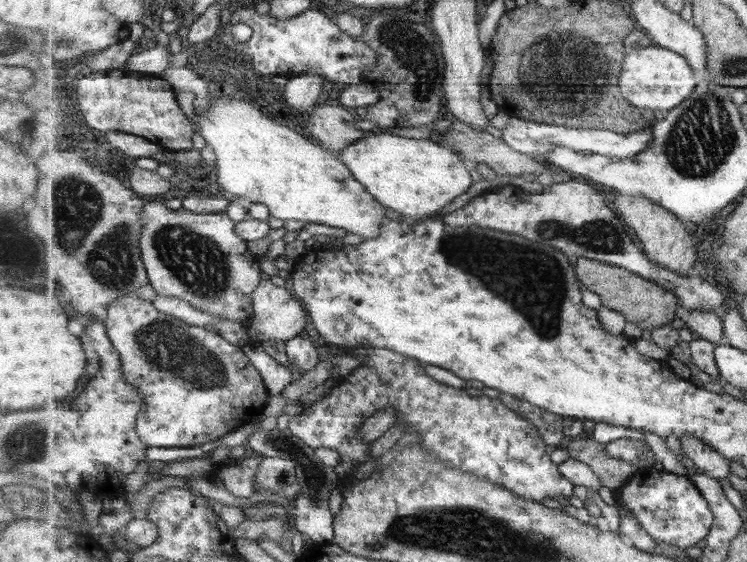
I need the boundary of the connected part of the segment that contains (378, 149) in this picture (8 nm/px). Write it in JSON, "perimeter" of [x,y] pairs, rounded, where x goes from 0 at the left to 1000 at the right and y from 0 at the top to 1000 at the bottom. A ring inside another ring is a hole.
{"perimeter":[[[499,237],[469,256],[454,274],[470,308],[506,359],[545,388],[576,388],[585,374],[622,345],[633,327],[629,297],[609,267],[580,247]]]}

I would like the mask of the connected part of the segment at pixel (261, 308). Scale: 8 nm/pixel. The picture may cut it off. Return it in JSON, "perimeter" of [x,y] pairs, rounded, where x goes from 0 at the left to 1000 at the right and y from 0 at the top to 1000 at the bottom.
{"perimeter":[[[353,493],[339,527],[340,566],[332,582],[336,607],[378,605],[380,610],[399,600],[406,587],[416,585],[416,568],[406,539],[392,525],[392,518],[368,509]]]}

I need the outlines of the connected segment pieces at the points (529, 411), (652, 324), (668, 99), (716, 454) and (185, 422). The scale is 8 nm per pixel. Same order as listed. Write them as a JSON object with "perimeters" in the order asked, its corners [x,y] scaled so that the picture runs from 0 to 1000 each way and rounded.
{"perimeters":[[[[672,699],[669,710],[684,724],[684,730],[700,738],[700,744],[708,751],[716,753],[732,790],[748,790],[756,776],[771,779],[783,762],[779,747],[735,733],[735,730],[716,722],[705,712],[697,712],[685,701]]],[[[775,457],[768,463],[768,479],[779,511],[805,527],[809,544],[837,560],[839,571],[855,585],[874,587],[896,578],[906,568],[909,528],[892,512],[871,502],[838,477],[821,473],[791,459]]],[[[871,78],[855,82],[841,96],[834,110],[831,155],[838,176],[858,196],[894,199],[917,181],[933,157],[929,121],[914,98],[901,89]]],[[[928,774],[909,781],[913,786],[914,804],[933,829],[934,840],[944,840],[960,854],[979,843],[977,820],[959,797]]],[[[178,521],[150,537],[143,546],[143,568],[138,575],[146,601],[161,626],[170,680],[190,701],[193,721],[182,763],[198,794],[256,795],[285,783],[290,786],[301,772],[352,740],[363,701],[351,665],[324,617],[309,612],[293,591],[229,566],[214,555],[205,536],[190,534]]]]}

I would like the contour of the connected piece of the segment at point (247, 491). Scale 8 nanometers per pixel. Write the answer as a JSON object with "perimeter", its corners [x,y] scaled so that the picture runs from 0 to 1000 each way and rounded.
{"perimeter":[[[351,810],[317,819],[308,815],[288,826],[281,847],[288,851],[290,865],[300,865],[313,883],[331,886],[340,877],[340,854],[352,815]]]}

